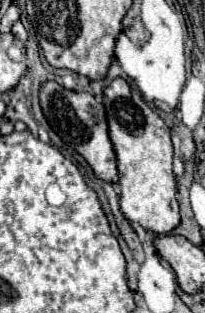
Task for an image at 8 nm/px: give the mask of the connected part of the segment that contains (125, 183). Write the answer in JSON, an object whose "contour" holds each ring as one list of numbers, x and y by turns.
{"contour":[[115,79,107,89,107,123,109,137,117,151,119,167,119,209,129,223,139,223,143,229,165,235,179,225,177,183,173,175,173,143,171,129,165,121,143,103,141,95,125,79]]}

